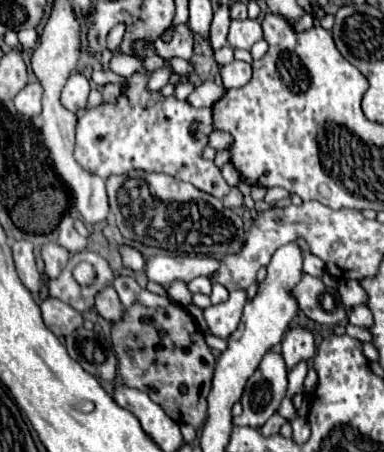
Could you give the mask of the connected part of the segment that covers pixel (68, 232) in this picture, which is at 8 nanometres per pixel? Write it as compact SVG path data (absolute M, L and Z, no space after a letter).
M67 211L65 215L63 215L63 219L61 219L61 223L59 223L59 243L65 247L65 249L69 249L71 253L77 253L77 251L83 251L85 249L85 245L87 245L87 239L85 237L81 237L75 229L73 229L73 215Z

